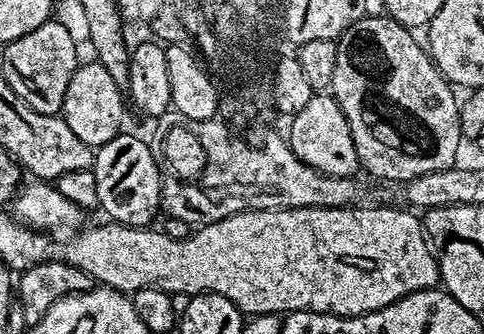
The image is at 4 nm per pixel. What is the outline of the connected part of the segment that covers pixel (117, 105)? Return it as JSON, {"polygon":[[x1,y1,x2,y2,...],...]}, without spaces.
{"polygon":[[96,60,82,61,71,76,71,82,67,84,67,94,61,105,60,117,64,118,67,128,71,128,71,132,75,132,79,140,83,140,83,144,100,148,122,133,125,104,127,106,126,95,119,83,111,80,111,72,107,72,107,68,103,68]]}

